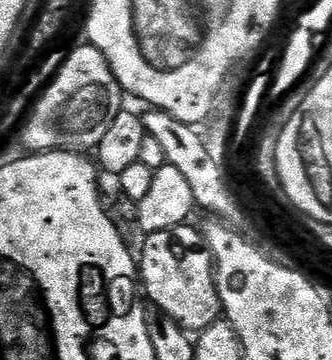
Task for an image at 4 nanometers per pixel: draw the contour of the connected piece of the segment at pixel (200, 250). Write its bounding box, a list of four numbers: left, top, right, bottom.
[137,223,223,334]

